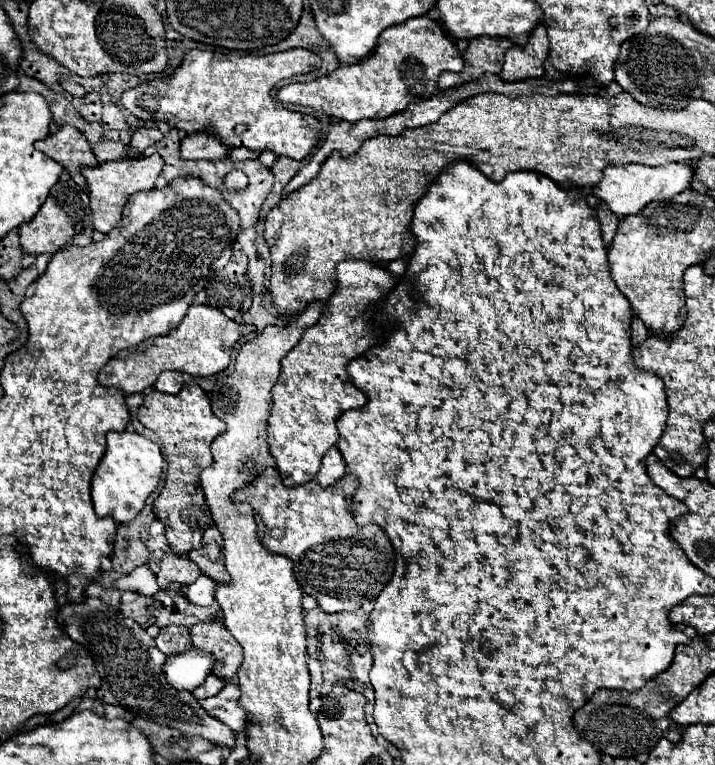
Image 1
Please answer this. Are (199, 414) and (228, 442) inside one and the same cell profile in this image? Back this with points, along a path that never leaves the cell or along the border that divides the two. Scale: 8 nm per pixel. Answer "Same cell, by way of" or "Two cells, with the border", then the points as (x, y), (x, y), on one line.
Two cells, with the border (208, 394), (211, 400), (212, 412), (226, 423), (227, 428), (223, 434), (220, 434), (211, 443), (213, 464), (204, 468), (202, 472)

